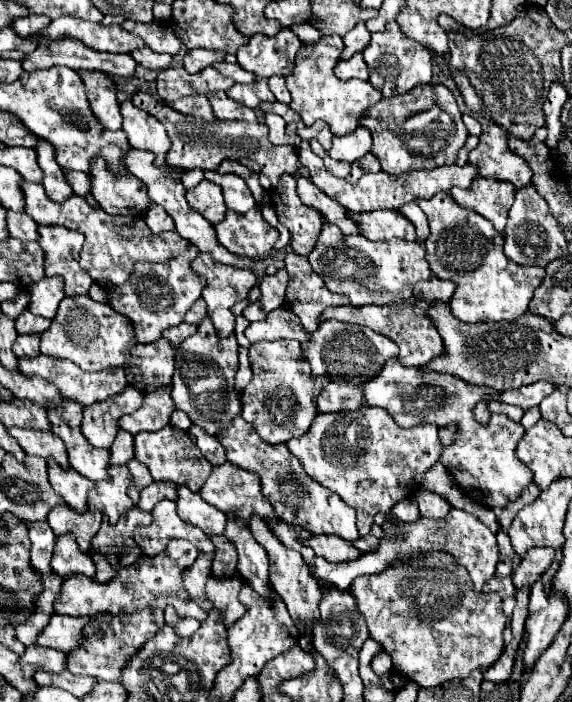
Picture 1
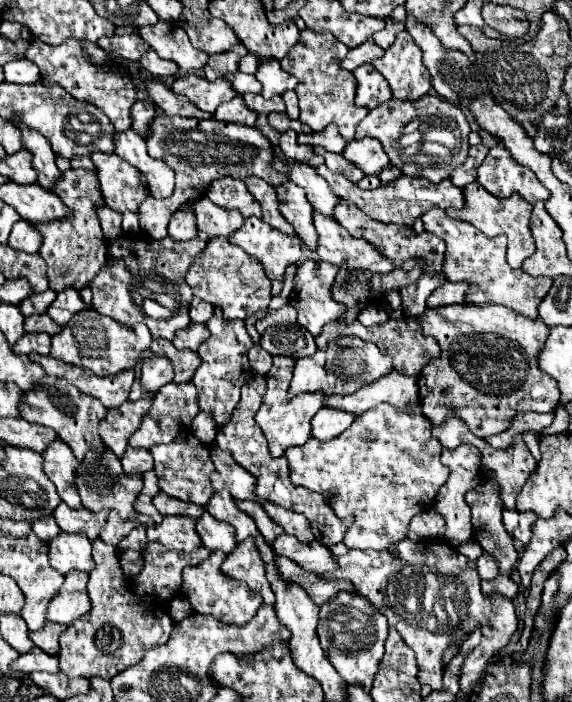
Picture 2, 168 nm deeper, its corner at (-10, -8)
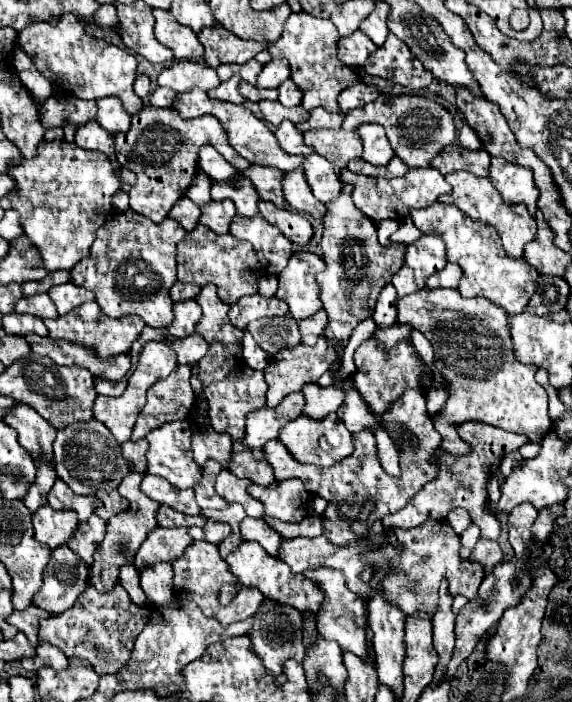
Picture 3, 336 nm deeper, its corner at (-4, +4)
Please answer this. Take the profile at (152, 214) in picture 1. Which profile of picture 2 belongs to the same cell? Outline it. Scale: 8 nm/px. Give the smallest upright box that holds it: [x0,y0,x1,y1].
[168,210,198,240]

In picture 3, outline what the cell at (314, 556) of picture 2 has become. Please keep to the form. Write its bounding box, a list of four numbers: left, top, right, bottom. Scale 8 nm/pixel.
[242,516,286,558]

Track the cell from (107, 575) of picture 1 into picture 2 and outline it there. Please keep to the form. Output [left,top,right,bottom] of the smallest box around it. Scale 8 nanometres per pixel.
[56,538,174,680]

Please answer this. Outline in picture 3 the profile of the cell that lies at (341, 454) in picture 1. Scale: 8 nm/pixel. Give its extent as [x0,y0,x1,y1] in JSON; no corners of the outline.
[264,388,440,536]

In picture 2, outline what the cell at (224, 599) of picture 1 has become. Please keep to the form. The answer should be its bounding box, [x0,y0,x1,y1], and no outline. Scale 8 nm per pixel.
[222,540,274,604]

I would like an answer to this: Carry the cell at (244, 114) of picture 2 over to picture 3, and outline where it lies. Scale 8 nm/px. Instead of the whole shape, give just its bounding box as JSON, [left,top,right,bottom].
[208,76,244,104]

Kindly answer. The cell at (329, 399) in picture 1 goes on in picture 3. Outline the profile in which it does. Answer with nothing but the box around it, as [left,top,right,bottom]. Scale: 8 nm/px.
[278,414,352,466]

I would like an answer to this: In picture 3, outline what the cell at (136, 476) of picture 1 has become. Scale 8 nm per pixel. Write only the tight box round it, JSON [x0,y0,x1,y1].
[92,472,160,588]

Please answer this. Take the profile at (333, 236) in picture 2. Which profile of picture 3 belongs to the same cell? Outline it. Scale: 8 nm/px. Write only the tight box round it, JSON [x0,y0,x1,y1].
[284,168,326,224]

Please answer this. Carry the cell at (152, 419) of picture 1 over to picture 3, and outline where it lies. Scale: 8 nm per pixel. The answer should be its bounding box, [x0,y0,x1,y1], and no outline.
[132,366,194,442]

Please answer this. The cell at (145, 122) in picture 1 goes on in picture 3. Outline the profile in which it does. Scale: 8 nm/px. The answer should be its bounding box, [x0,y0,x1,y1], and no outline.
[134,74,150,98]

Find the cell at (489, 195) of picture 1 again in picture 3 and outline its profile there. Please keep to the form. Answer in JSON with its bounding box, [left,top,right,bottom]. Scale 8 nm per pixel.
[440,172,536,258]

